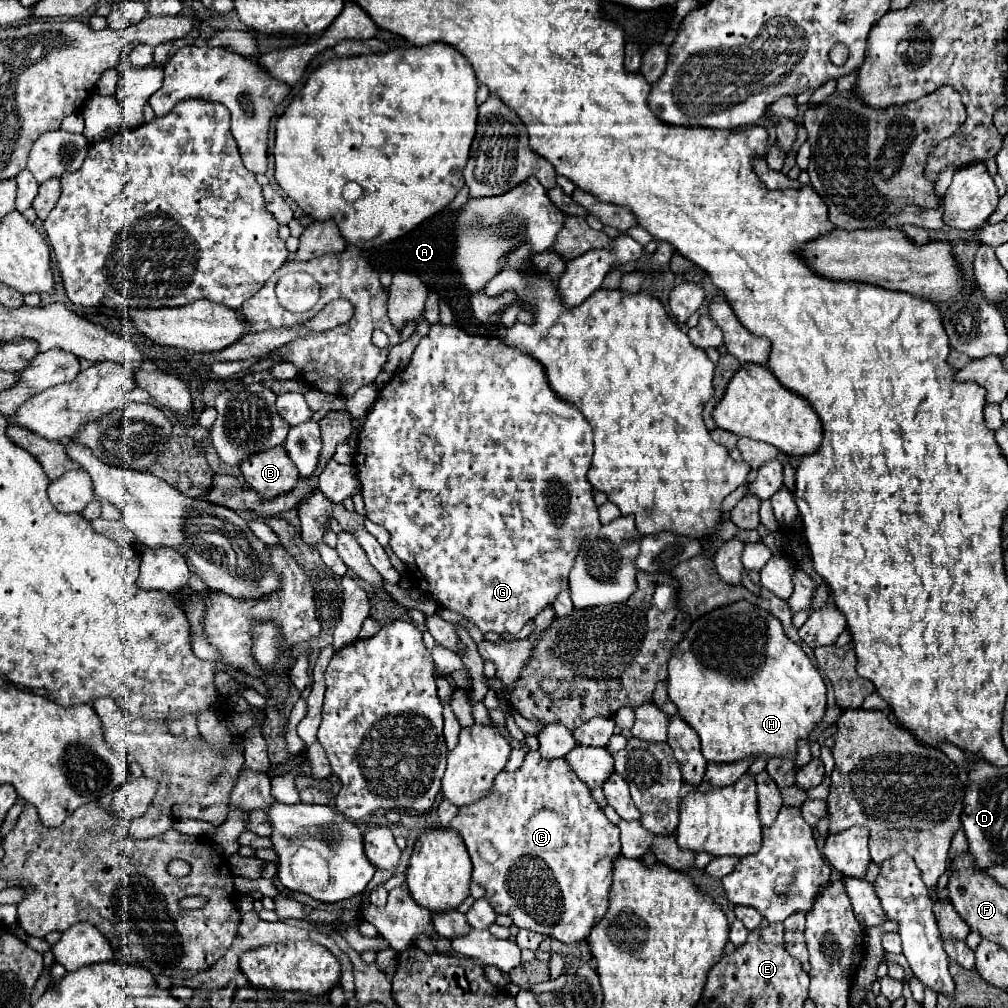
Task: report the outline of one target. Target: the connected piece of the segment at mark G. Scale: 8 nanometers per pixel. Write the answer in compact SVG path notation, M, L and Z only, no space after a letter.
M441 323L431 325L431 331L419 341L413 351L411 363L405 371L395 373L393 379L379 391L375 405L371 407L363 429L359 433L359 449L353 459L361 481L361 495L365 501L367 519L385 527L391 535L389 547L407 565L409 577L415 585L423 587L441 607L461 613L473 621L481 633L509 633L515 635L529 619L549 607L555 595L567 589L567 577L573 561L579 553L585 535L595 533L599 523L597 505L593 501L593 487L587 481L587 469L593 457L593 429L585 421L579 409L559 399L547 383L541 363L533 357L505 345L497 337L477 337L465 333L461 327L445 327Z

